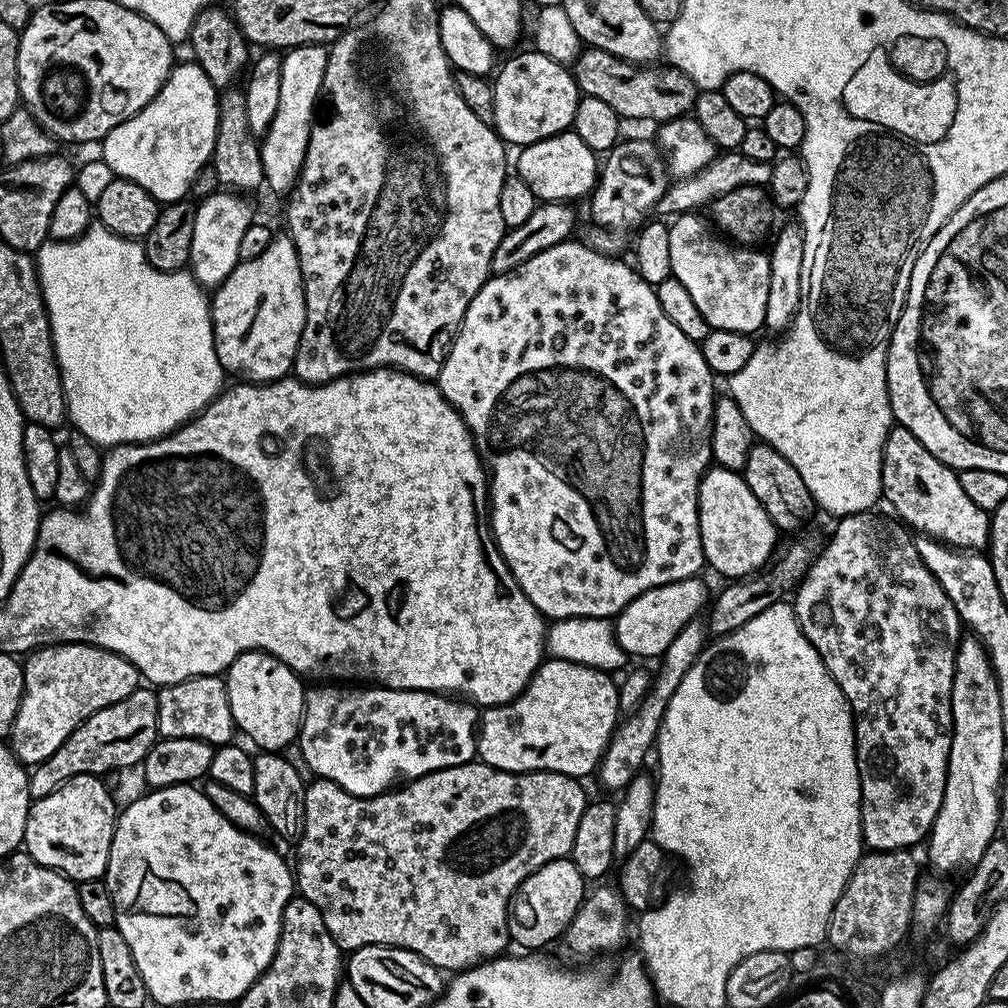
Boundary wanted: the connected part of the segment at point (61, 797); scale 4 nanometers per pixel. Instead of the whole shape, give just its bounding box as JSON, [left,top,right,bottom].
[23,776,117,880]

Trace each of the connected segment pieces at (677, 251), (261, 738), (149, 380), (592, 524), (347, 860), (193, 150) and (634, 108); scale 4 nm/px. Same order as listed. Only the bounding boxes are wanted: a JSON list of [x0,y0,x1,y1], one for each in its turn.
[[668,211,770,334],[224,652,306,752],[34,222,226,446],[438,238,718,622],[294,762,590,973],[102,62,220,202],[570,46,696,122]]

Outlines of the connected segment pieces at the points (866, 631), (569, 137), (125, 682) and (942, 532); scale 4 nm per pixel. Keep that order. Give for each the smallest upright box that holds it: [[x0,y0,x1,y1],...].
[[794,511,962,852],[514,131,598,202],[10,644,142,766],[880,426,990,550]]

